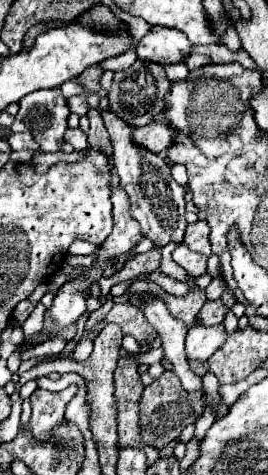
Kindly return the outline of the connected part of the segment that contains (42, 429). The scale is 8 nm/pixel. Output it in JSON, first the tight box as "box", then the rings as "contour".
{"box":[29,385,77,441],"contour":[[[71,385],[59,393],[49,393],[45,389],[35,389],[35,393],[31,395],[31,407],[33,407],[33,415],[29,421],[29,429],[33,431],[33,435],[39,441],[45,441],[53,427],[61,425],[65,421],[65,405],[69,403],[69,399],[75,395],[77,385]]]}

